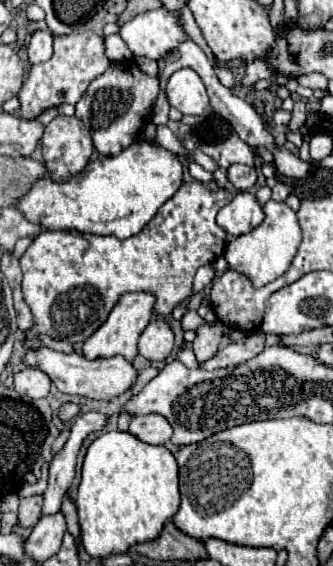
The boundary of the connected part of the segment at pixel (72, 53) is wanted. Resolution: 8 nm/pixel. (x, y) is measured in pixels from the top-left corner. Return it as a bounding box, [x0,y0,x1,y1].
[18,31,110,119]

